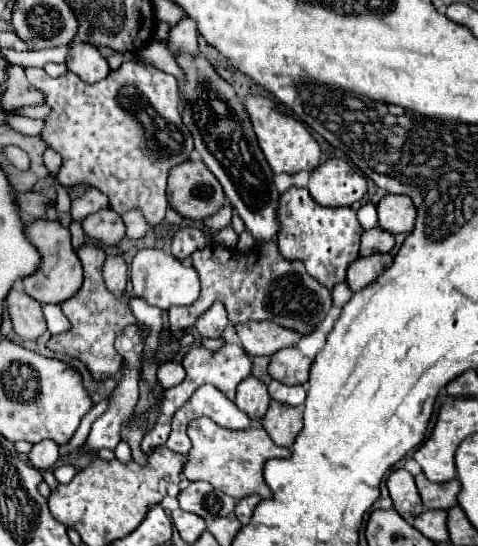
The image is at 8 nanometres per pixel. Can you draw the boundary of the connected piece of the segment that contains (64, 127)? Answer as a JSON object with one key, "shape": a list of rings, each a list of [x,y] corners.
{"shape":[[[125,62],[117,72],[111,72],[95,86],[87,86],[71,72],[51,78],[43,68],[25,68],[25,76],[35,86],[35,90],[45,94],[45,104],[51,108],[51,114],[45,118],[41,138],[63,158],[57,180],[63,186],[87,182],[109,198],[109,208],[119,216],[129,210],[141,210],[149,226],[159,226],[167,210],[165,186],[169,170],[187,162],[193,150],[191,132],[179,114],[177,80],[153,66],[139,66],[135,62]]]}

